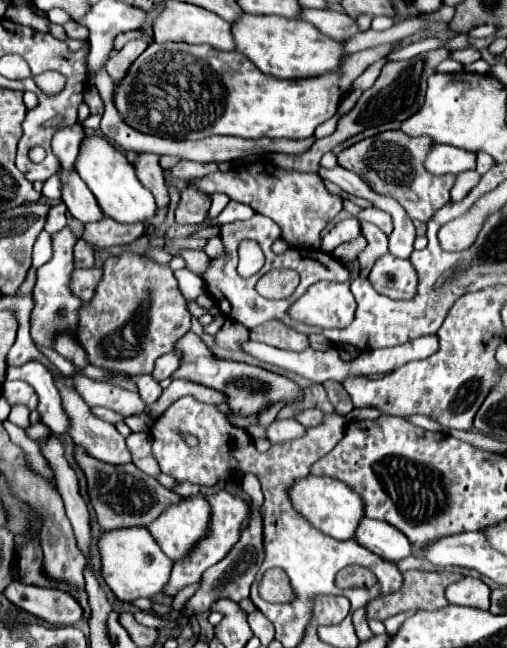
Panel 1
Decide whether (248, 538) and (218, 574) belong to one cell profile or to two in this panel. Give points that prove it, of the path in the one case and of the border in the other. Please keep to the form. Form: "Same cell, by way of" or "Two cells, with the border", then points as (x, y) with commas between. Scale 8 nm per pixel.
Same cell, by way of (232, 556)

